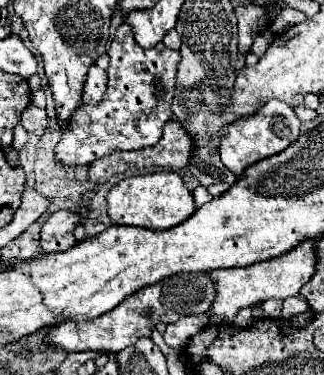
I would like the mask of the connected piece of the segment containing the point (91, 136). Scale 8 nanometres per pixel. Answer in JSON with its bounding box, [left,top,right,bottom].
[56,23,180,167]

